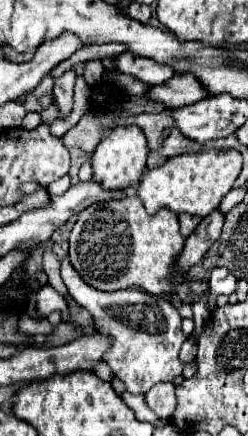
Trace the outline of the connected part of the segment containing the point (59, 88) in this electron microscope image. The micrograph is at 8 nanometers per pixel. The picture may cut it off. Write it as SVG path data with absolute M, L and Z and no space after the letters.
M73 69L65 71L65 75L55 79L53 95L57 99L57 105L61 107L61 113L63 113L61 119L69 117L69 113L73 109L73 85L75 85L75 71Z

